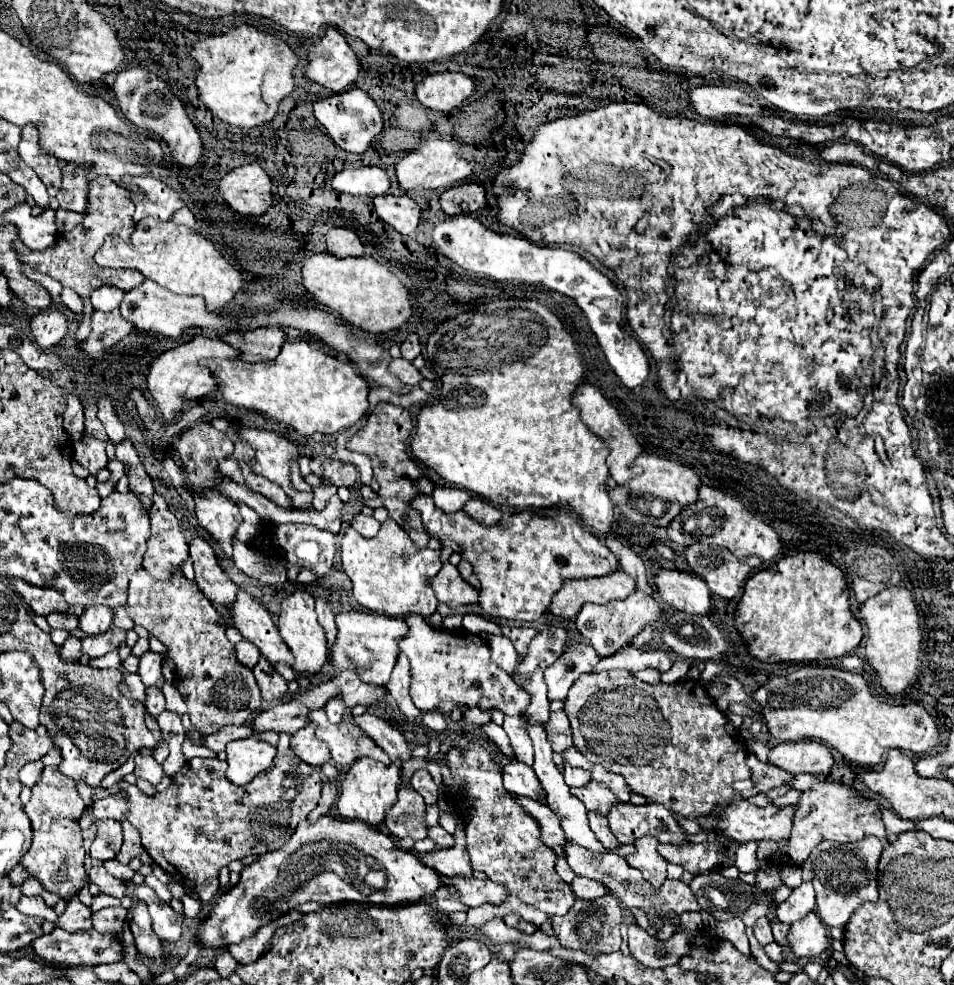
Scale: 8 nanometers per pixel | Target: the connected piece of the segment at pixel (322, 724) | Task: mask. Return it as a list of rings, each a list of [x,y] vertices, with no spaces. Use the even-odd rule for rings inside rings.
[[[324,710],[312,712],[310,720],[318,724],[318,738],[328,744],[336,766],[352,766],[364,756],[380,760],[384,764],[390,762],[388,754],[354,722],[342,720],[340,724],[330,724]]]

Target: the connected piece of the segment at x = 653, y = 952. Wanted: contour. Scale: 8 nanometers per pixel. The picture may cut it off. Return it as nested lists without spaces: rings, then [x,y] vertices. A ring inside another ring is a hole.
[[[638,924],[628,926],[628,946],[632,956],[636,956],[640,964],[652,966],[652,968],[677,964],[680,956],[684,958],[684,954],[686,956],[690,954],[688,938],[682,938],[680,932],[676,932],[668,940],[656,940],[656,938],[650,938],[646,930],[642,930]]]

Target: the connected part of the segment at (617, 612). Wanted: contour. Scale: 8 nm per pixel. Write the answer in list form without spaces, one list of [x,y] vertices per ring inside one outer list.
[[[636,590],[632,596],[626,596],[624,600],[612,600],[608,604],[584,604],[582,610],[576,616],[576,628],[578,632],[590,640],[592,648],[604,658],[616,654],[622,646],[630,644],[632,636],[636,636],[646,624],[660,620],[662,608],[652,596],[646,596],[644,592]]]

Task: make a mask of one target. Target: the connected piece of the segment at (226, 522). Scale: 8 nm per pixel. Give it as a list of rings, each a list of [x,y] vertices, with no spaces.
[[[204,496],[204,500],[196,500],[196,518],[200,526],[218,542],[224,558],[232,560],[232,536],[242,524],[238,506],[226,496]]]

